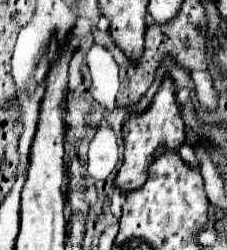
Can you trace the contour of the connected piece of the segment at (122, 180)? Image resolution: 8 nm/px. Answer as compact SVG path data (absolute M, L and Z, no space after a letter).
M171 75L163 77L161 87L155 93L151 105L143 113L135 113L125 121L123 141L125 141L123 165L115 177L115 187L119 187L121 191L131 191L145 183L147 167L151 165L153 157L157 157L157 153L165 149L177 149L185 141L185 123L181 117L181 107L175 95L175 81Z

